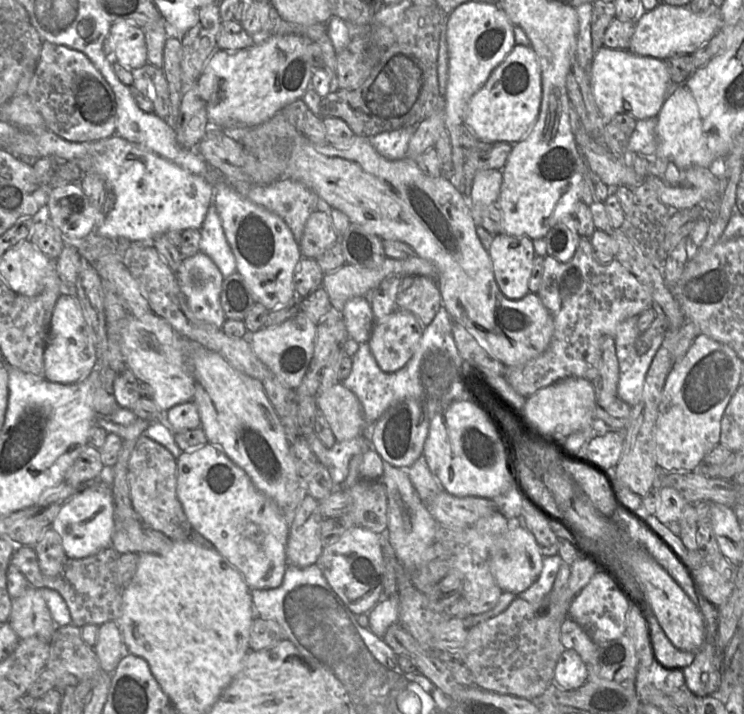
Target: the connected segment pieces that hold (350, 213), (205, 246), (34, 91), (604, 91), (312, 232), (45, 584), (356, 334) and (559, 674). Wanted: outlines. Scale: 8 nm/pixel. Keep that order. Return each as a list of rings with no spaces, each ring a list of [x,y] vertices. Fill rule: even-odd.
[[[298,134],[292,147],[285,171],[285,178],[297,181],[315,192],[318,197],[329,207],[338,209],[345,213],[351,223],[363,226],[368,232],[379,236],[382,240],[392,239],[405,242],[411,246],[415,254],[434,264],[437,270],[437,284],[440,290],[442,305],[447,309],[453,321],[458,322],[468,328],[482,343],[484,343],[490,352],[505,366],[522,365],[539,355],[541,355],[549,346],[553,330],[554,321],[548,309],[542,303],[537,293],[529,292],[521,299],[509,299],[500,290],[495,279],[492,261],[488,250],[482,245],[477,233],[476,222],[472,215],[469,203],[463,198],[463,195],[452,185],[452,183],[443,175],[439,177],[428,177],[418,167],[415,159],[403,158],[395,161],[388,160],[377,153],[369,141],[370,137],[360,137],[353,135],[348,145],[333,146],[329,143],[319,145],[311,142],[305,136]]]
[[[211,204],[202,227],[199,251],[207,255],[223,277],[236,272],[236,260],[226,239],[216,207]]]
[[[43,41],[26,95],[41,114],[47,129],[66,141],[98,141],[115,133],[114,92],[90,59],[79,51]]]
[[[604,45],[593,55],[590,81],[597,108],[605,121],[611,120],[616,114],[627,114],[636,120],[656,117],[668,96],[671,85],[677,85],[672,84],[664,60]]]
[[[314,211],[309,216],[299,241],[300,252],[304,258],[315,259],[338,242],[339,238],[327,212]]]
[[[22,546],[14,551],[9,566],[16,567],[36,589],[49,588],[57,591],[65,600],[73,625],[81,628],[88,624],[102,625],[117,621],[122,605],[123,588],[116,584],[114,568],[119,554],[108,547],[100,552],[80,559],[67,559],[60,574],[56,577],[44,576],[39,568],[37,554],[33,546]]]
[[[365,297],[349,299],[342,312],[348,337],[357,343],[368,342],[374,322],[371,307]]]
[[[565,649],[555,667],[553,683],[563,690],[571,691],[581,687],[588,677],[588,667],[579,654]]]

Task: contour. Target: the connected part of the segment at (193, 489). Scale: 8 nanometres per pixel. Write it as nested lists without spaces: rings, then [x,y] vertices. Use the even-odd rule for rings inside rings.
[[[210,443],[182,451],[176,459],[176,493],[192,529],[207,539],[242,576],[250,589],[279,587],[287,567],[286,543],[290,524],[284,511],[252,483],[246,472]]]

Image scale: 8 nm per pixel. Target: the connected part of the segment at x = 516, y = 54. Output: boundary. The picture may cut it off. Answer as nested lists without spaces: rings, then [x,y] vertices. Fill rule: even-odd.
[[[515,45],[492,71],[485,84],[470,99],[463,122],[481,141],[516,144],[534,127],[541,105],[542,85],[539,59],[531,46]]]

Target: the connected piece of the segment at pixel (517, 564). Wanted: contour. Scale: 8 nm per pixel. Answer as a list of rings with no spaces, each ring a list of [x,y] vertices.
[[[509,520],[509,528],[492,548],[490,569],[502,591],[520,593],[538,579],[543,567],[543,559],[535,537],[523,526],[522,521]]]

